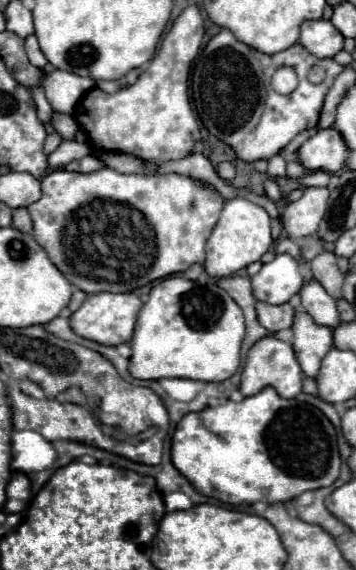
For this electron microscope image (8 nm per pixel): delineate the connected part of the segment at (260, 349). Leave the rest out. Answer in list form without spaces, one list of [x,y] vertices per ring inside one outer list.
[[[263,337],[259,339],[247,353],[247,359],[245,359],[245,367],[243,367],[243,373],[241,373],[241,387],[239,391],[249,397],[249,395],[255,395],[259,393],[263,387],[273,387],[281,397],[285,399],[293,399],[301,393],[301,367],[295,359],[295,353],[293,353],[293,347],[281,339],[275,339],[275,337]]]

